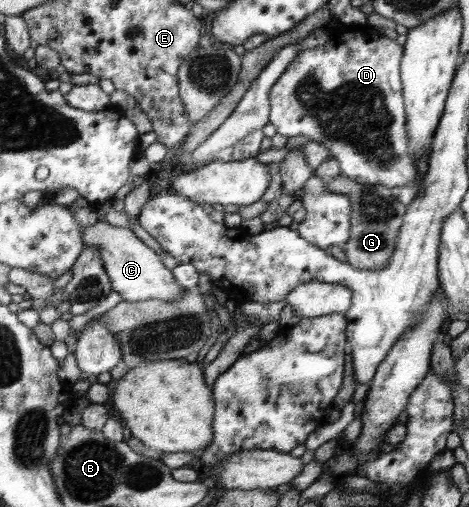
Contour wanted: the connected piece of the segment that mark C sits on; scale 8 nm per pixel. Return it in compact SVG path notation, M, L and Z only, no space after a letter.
M98 218L94 226L83 227L83 242L85 246L92 246L100 253L104 270L110 277L112 290L122 296L122 302L174 302L188 293L180 287L174 273L163 265L162 257L146 246L131 228L111 226L106 219Z

